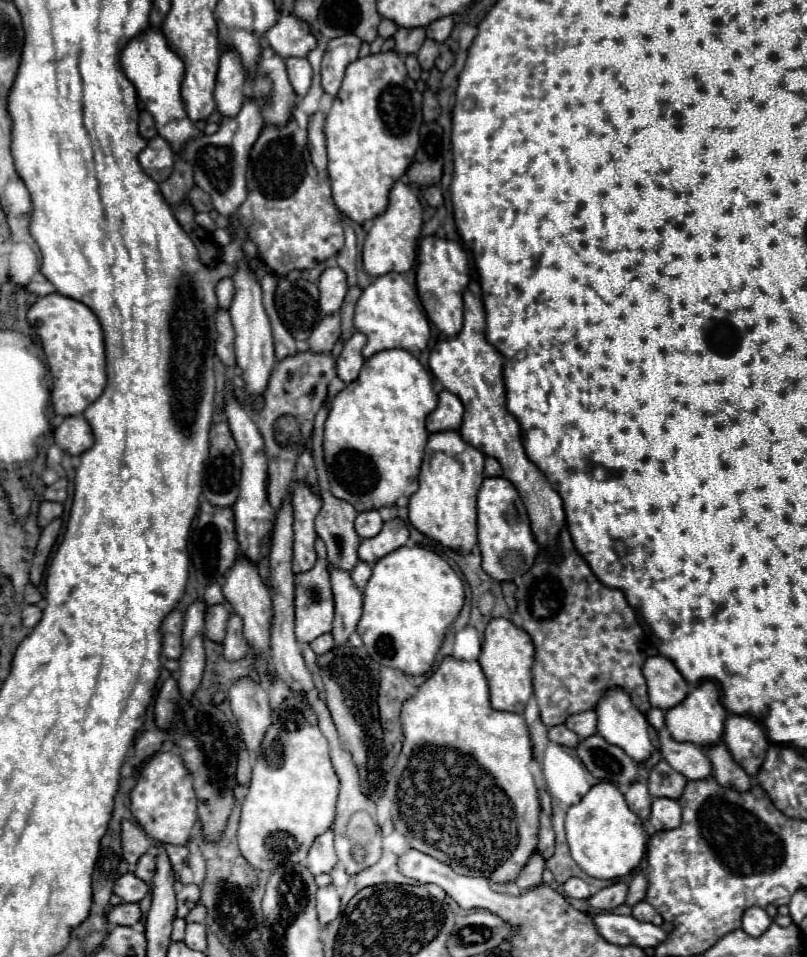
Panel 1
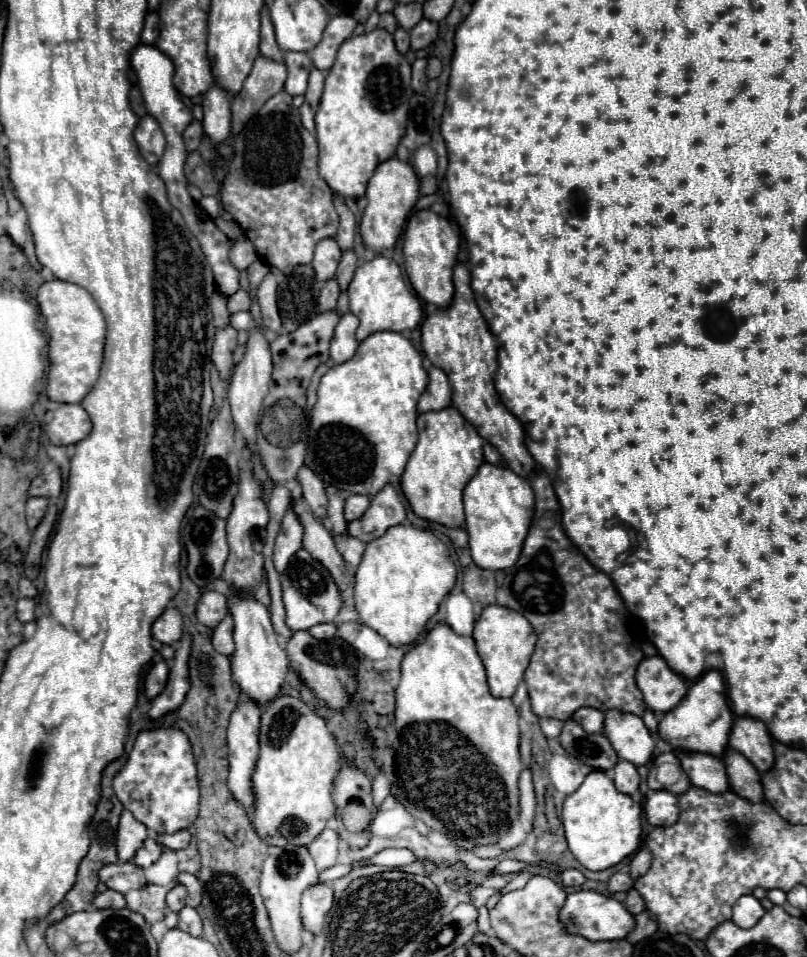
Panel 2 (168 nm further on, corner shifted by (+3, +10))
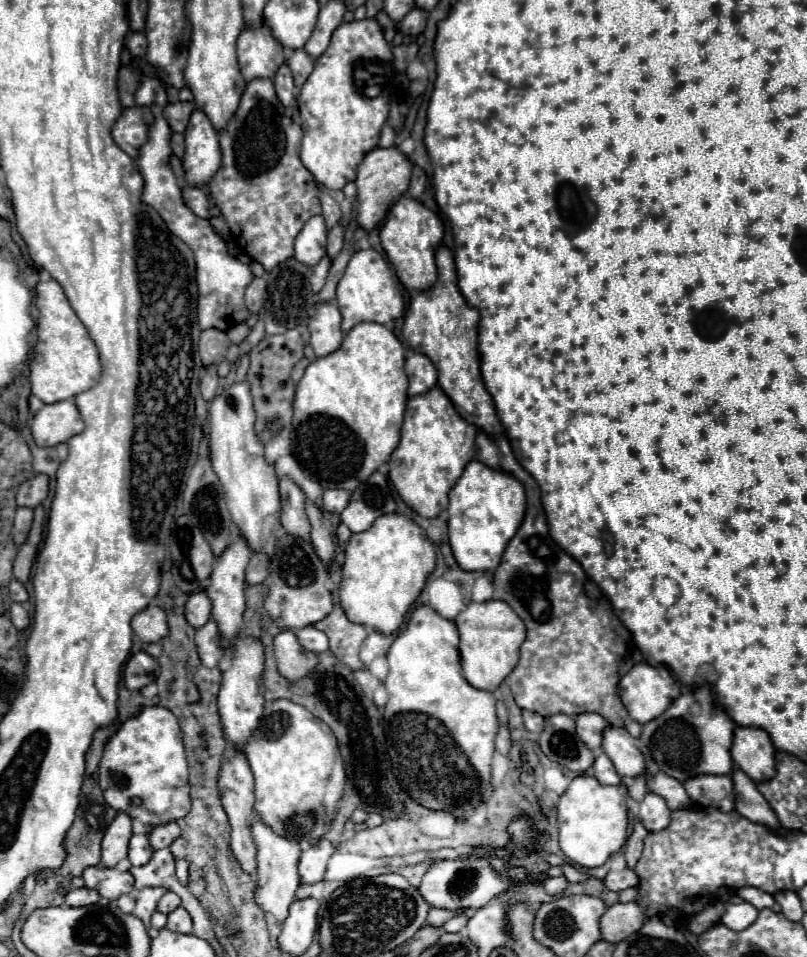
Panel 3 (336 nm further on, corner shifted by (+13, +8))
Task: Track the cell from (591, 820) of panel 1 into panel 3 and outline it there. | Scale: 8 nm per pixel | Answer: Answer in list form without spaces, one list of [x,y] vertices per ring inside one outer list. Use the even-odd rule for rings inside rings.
[[[579,774],[573,778],[565,794],[559,798],[557,804],[557,822],[559,822],[559,846],[563,854],[581,868],[597,868],[607,862],[607,858],[615,852],[619,852],[627,840],[627,826],[629,826],[629,814],[625,804],[625,794],[619,786],[601,786],[593,776]]]

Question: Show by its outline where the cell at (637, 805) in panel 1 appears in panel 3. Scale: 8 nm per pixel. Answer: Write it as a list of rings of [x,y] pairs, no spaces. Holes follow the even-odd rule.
[[[599,754],[595,758],[595,764],[593,764],[593,772],[591,772],[601,784],[609,784],[609,786],[619,786],[621,784],[621,776],[617,774],[613,762],[605,756],[605,754]]]

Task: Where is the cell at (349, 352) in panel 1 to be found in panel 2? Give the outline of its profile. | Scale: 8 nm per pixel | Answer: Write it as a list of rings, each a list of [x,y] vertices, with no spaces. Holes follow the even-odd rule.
[[[347,312],[341,316],[339,324],[335,326],[335,334],[331,338],[331,358],[339,364],[339,362],[347,362],[347,358],[351,358],[359,346],[359,342],[355,340],[355,330],[359,326],[359,318],[355,318],[355,314]]]

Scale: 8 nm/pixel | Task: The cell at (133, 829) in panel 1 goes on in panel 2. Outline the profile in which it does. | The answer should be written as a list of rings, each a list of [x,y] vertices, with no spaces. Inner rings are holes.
[[[123,810],[117,828],[117,856],[121,862],[129,862],[147,838],[147,828],[133,818],[131,812]]]

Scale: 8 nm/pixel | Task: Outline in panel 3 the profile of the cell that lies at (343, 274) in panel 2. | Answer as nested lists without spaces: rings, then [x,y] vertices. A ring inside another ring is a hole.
[[[337,224],[327,236],[327,256],[329,256],[329,260],[335,260],[339,256],[339,252],[343,250],[343,242],[345,242],[343,228]]]

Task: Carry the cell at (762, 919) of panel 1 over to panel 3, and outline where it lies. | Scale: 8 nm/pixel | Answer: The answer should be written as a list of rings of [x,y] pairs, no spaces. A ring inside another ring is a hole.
[[[725,902],[723,908],[725,912],[721,916],[721,922],[731,930],[745,930],[747,926],[753,924],[753,920],[757,920],[759,914],[759,910],[749,902],[739,902],[739,904]]]

